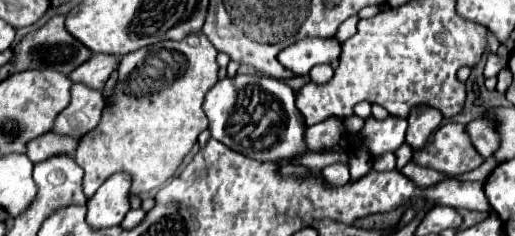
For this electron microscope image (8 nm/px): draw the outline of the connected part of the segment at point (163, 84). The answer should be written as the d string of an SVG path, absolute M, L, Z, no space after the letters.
M191 34L179 42L165 40L161 44L153 44L149 48L141 48L139 52L123 56L119 64L119 84L113 102L107 104L99 126L83 136L75 154L75 162L81 164L81 168L85 170L85 196L91 198L97 188L115 172L129 172L133 176L135 194L151 192L165 184L177 172L183 158L191 152L193 144L197 142L197 136L209 128L209 120L203 112L203 98L219 80L217 76L217 50L213 48L213 44L209 44L205 34Z

